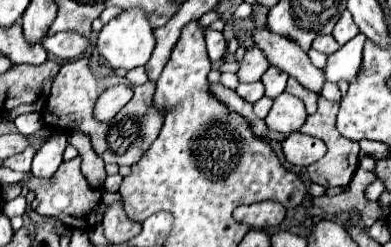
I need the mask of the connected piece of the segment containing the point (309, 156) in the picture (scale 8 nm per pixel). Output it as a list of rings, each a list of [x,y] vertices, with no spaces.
[[[290,133],[284,141],[282,141],[282,153],[286,157],[286,161],[290,161],[292,165],[312,165],[314,161],[318,161],[320,157],[324,157],[326,153],[326,145],[310,135],[304,133]]]

